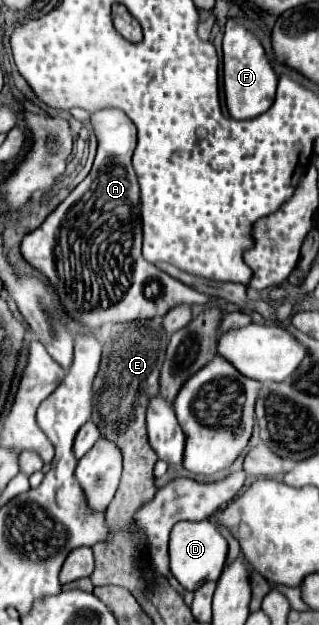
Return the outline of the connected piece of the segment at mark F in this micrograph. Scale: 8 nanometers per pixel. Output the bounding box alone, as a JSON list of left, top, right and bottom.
[222,19,278,120]

